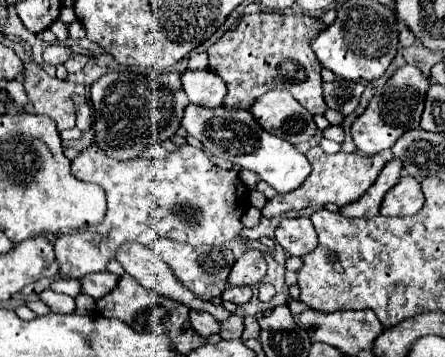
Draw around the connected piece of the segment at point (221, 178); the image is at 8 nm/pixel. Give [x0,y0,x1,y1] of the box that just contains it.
[54,142,248,278]

